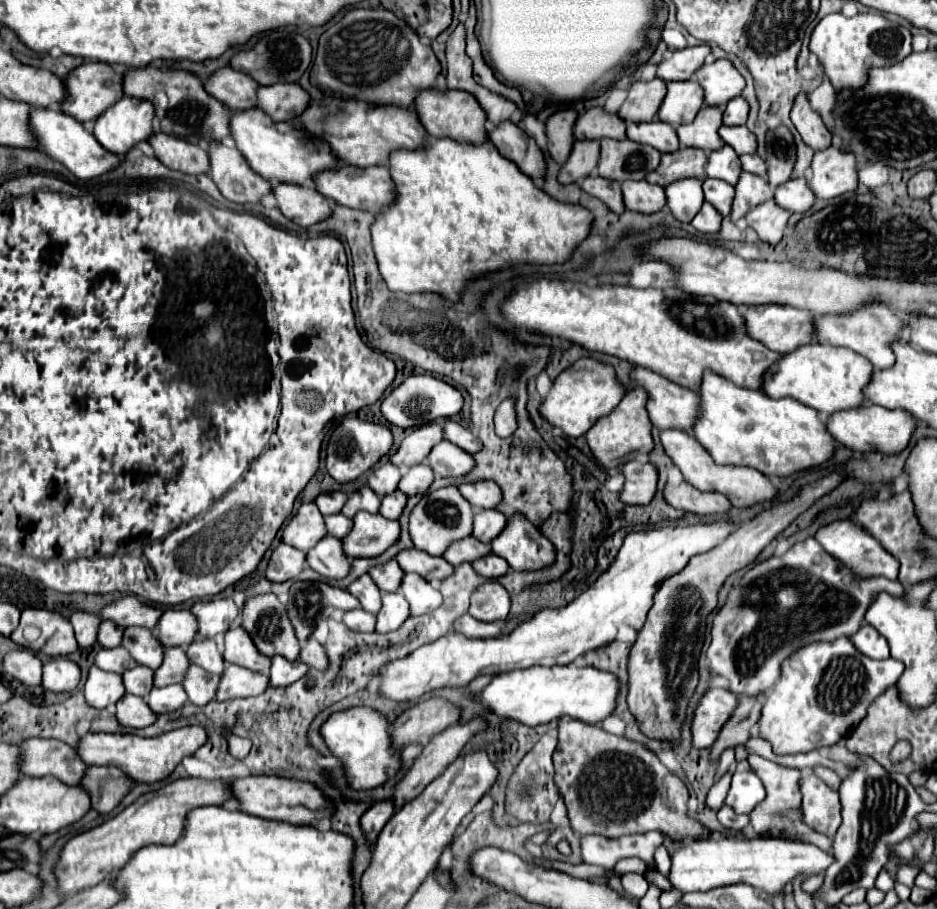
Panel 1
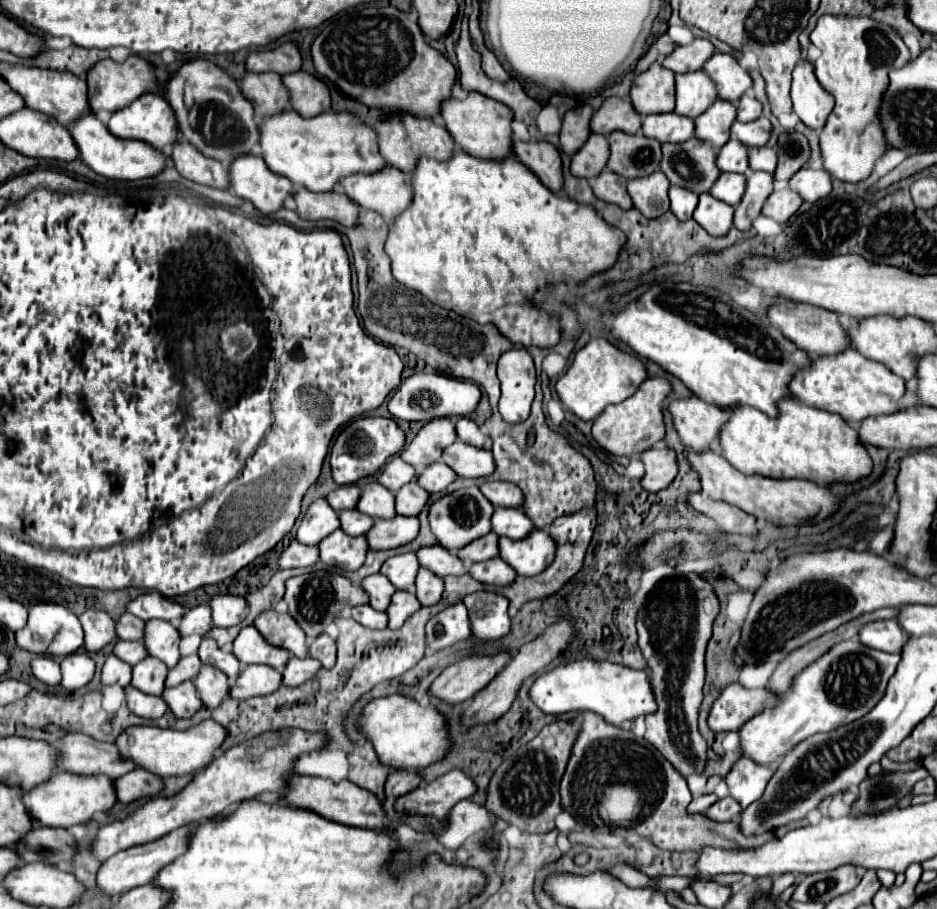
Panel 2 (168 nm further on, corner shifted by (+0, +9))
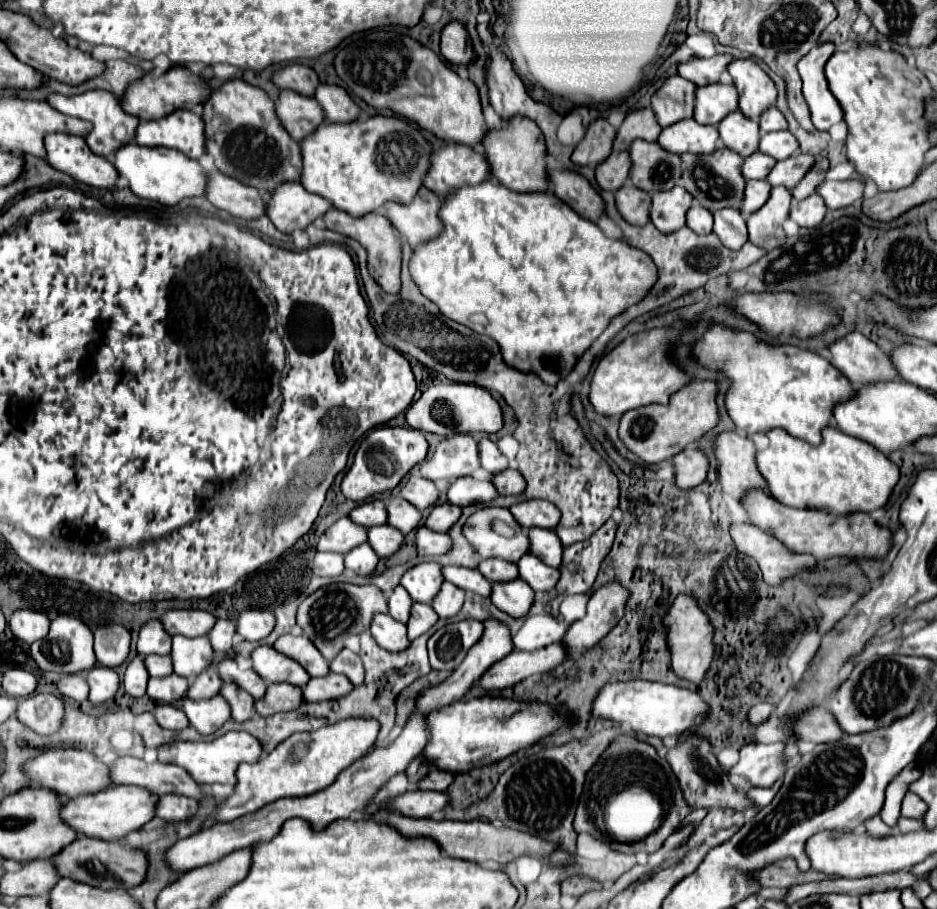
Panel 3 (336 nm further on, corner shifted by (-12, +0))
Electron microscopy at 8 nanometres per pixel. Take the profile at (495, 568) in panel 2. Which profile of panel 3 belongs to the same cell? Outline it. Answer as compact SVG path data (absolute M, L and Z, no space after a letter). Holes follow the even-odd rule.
M520 578L512 582L494 584L492 604L512 618L524 618L534 602L534 590Z

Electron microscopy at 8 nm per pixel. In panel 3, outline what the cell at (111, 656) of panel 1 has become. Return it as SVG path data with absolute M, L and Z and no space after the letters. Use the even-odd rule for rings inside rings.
M156 654L146 656L146 668L148 668L150 676L158 676L158 678L170 676L174 672L170 656L156 656Z

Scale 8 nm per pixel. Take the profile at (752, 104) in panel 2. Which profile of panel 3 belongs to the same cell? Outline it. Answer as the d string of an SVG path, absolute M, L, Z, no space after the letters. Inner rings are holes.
M774 106L768 108L758 122L760 122L760 130L764 134L766 132L774 132L774 130L786 130L788 128L788 122L786 122L784 114L778 108L774 108Z

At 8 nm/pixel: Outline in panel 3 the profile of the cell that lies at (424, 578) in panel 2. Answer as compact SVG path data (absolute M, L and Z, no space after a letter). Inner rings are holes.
M444 582L438 596L432 600L432 608L436 610L436 614L442 620L456 616L460 612L462 604L464 604L464 590L450 582Z

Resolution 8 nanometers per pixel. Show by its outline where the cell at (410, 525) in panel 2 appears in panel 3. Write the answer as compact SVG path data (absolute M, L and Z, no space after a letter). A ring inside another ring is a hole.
M418 528L416 532L416 544L418 544L418 554L420 556L440 556L450 552L452 540L448 534L434 532L430 528Z

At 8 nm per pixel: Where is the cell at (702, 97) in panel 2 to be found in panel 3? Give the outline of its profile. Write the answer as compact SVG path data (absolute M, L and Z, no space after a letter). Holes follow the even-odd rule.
M708 84L696 90L694 120L718 126L724 116L738 110L738 92L732 84Z

